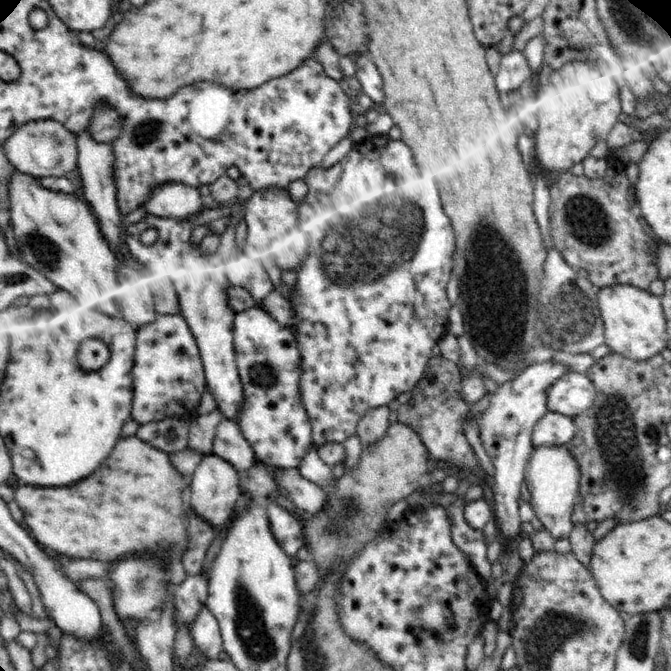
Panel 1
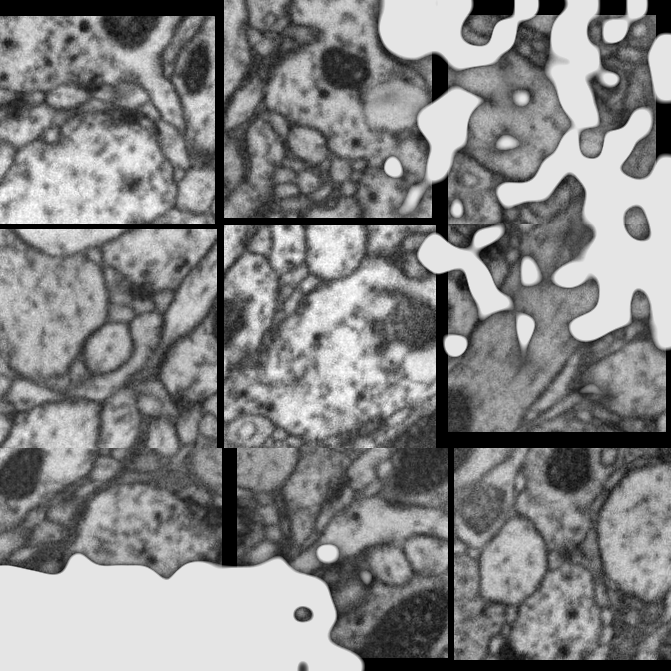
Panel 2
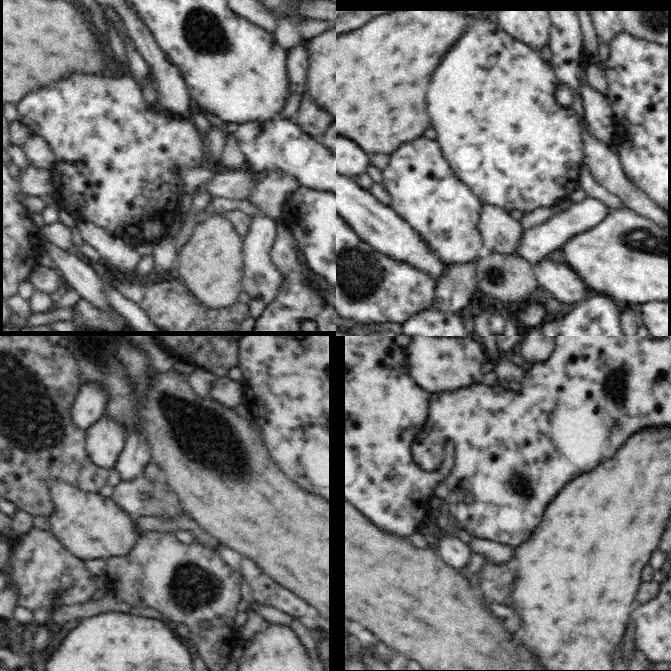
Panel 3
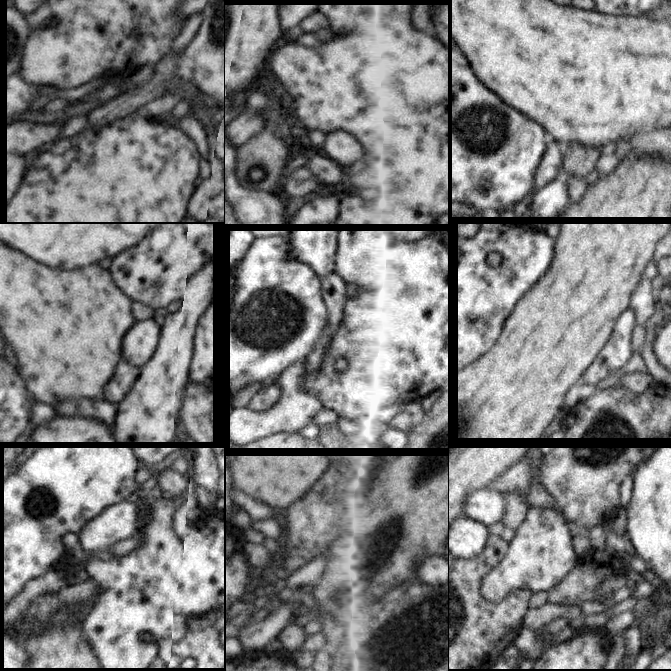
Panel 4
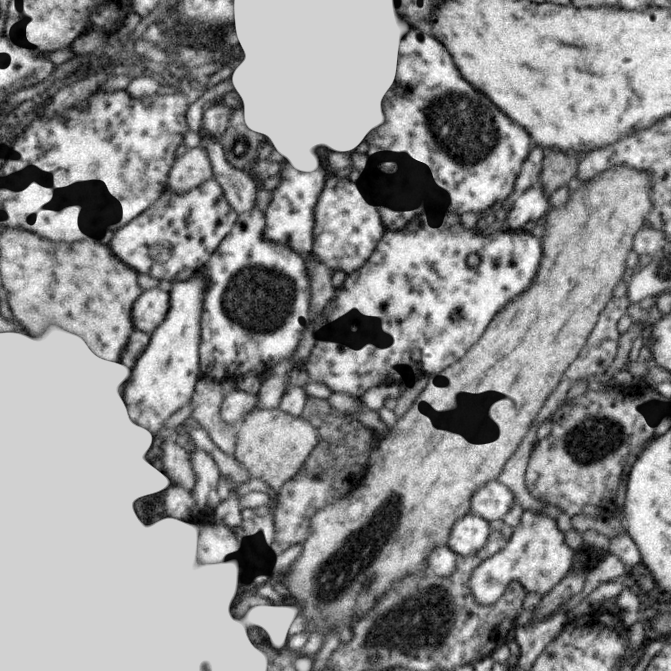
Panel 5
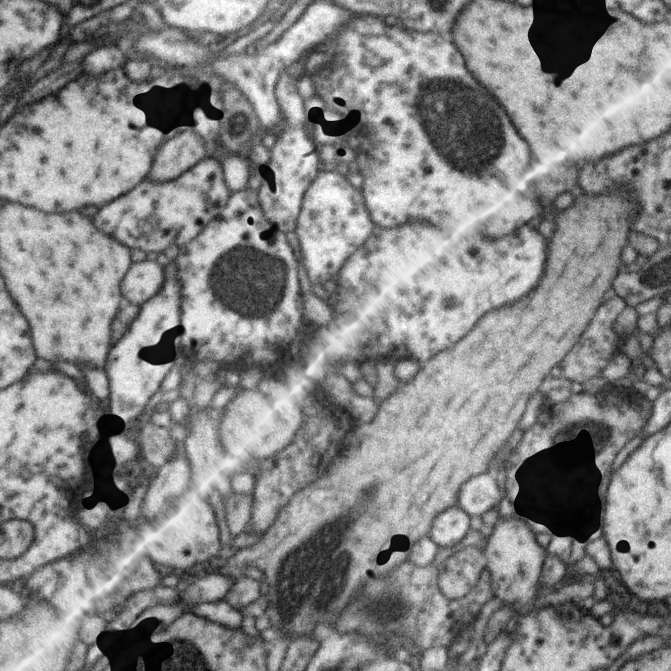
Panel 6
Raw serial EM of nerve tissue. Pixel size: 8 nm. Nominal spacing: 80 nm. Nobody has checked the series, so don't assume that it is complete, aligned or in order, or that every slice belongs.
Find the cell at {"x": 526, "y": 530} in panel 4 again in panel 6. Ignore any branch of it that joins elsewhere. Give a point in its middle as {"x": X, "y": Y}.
{"x": 553, "y": 649}

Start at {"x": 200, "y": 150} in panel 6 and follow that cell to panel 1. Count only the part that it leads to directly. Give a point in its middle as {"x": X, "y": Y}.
{"x": 139, "y": 306}

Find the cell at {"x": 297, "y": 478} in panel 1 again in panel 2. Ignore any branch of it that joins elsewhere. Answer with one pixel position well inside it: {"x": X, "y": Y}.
{"x": 162, "y": 442}

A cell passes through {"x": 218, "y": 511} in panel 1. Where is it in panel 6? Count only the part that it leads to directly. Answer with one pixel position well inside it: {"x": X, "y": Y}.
{"x": 146, "y": 279}

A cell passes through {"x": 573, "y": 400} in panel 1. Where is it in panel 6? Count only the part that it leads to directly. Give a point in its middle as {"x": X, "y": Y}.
{"x": 451, "y": 527}

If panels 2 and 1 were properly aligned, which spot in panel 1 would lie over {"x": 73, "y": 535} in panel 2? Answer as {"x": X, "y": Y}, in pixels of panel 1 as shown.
{"x": 342, "y": 639}

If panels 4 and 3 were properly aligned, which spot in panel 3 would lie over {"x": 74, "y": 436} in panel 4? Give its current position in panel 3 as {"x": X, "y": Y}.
{"x": 261, "y": 78}

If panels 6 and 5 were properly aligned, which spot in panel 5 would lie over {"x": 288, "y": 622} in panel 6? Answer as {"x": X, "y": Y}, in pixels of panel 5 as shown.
{"x": 320, "y": 644}

